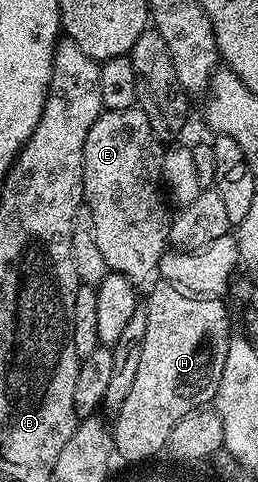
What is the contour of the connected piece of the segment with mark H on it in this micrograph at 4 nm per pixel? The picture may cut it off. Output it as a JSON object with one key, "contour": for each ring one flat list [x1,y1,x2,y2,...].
{"contour":[[160,281,159,286,155,286,151,290,151,295,146,295,145,309,147,319,145,320,145,344,141,347,141,364,137,367,137,377,133,379,133,388,129,391,129,396,125,396,125,404,121,404,121,408,114,415,115,426,113,425,113,437,115,440,114,453,124,458,127,464,136,464,138,462,146,462,158,454,159,449,169,435,171,425,176,420,182,420,185,416,189,416,195,410,201,410,213,402,214,394,219,392,221,384,221,372,225,368,225,356,229,352,229,344,233,337,231,331,231,318,227,315,227,306,223,303,222,297,205,298,198,294,188,294,186,290,179,290,176,286,171,286,165,281]]}

